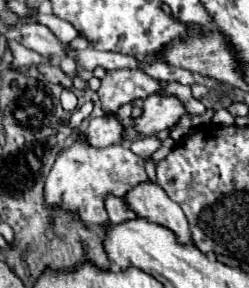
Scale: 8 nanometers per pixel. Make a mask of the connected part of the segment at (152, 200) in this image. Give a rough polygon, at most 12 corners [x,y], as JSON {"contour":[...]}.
{"contour":[[158,185],[128,191],[136,215],[192,243],[184,211]]}

